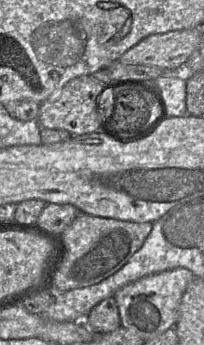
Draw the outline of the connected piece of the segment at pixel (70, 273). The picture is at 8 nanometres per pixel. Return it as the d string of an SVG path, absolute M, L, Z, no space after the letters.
M80 213L61 232L66 246L65 257L55 276L55 293L97 284L118 271L136 253L153 228L153 222L123 221Z

